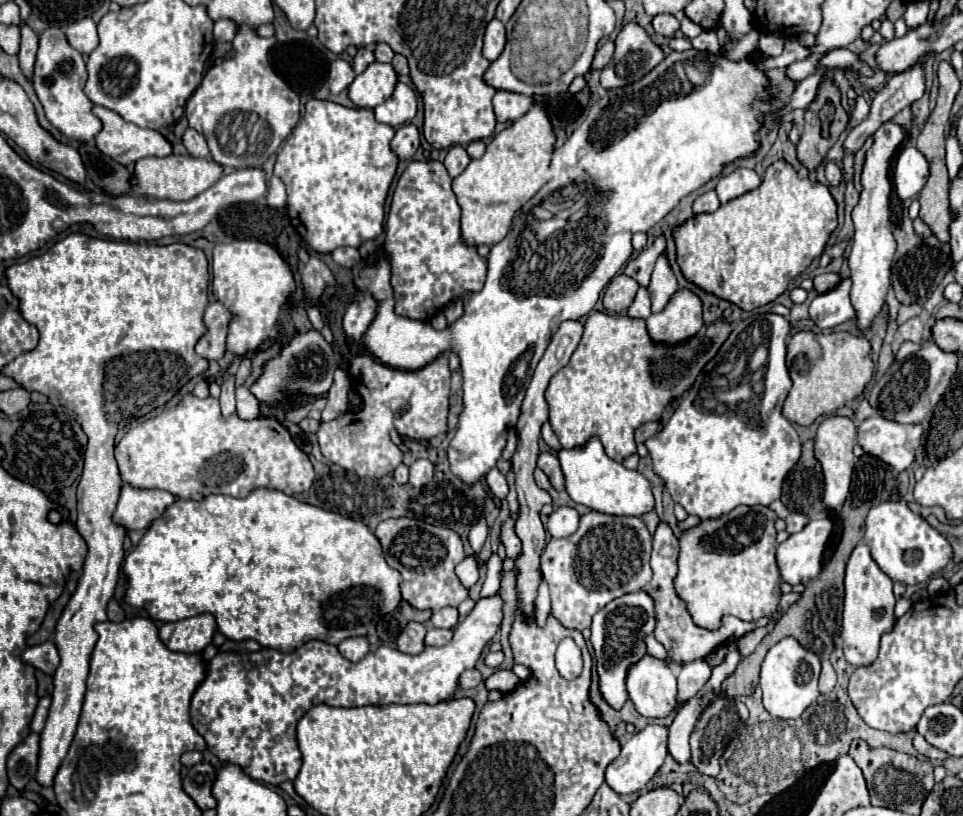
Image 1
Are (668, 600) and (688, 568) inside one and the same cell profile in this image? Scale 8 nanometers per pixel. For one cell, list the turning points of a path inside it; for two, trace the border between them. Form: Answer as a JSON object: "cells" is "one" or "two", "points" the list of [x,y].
{"cells":"two","points":[[679,538],[678,572],[674,583],[676,593],[687,602],[691,618],[693,618],[693,622],[697,626],[702,626],[709,630],[715,629]]}

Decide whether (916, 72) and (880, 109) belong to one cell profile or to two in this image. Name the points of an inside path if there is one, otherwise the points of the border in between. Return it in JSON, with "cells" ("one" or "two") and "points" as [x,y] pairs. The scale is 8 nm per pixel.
{"cells":"one","points":[[893,85]]}

